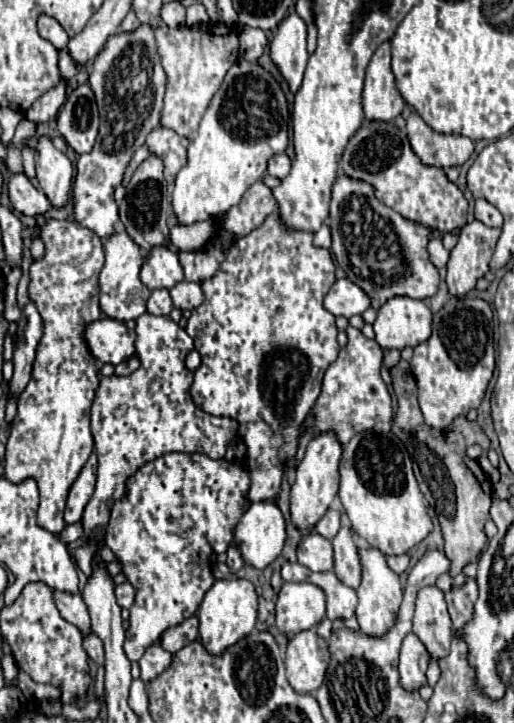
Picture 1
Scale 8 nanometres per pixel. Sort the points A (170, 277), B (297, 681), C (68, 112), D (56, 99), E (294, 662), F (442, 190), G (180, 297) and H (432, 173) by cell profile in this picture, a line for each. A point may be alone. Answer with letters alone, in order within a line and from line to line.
A
B E
C
D
F H
G

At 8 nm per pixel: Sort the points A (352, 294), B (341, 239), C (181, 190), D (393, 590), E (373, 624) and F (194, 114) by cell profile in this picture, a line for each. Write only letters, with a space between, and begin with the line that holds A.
A
B
C
D E
F

